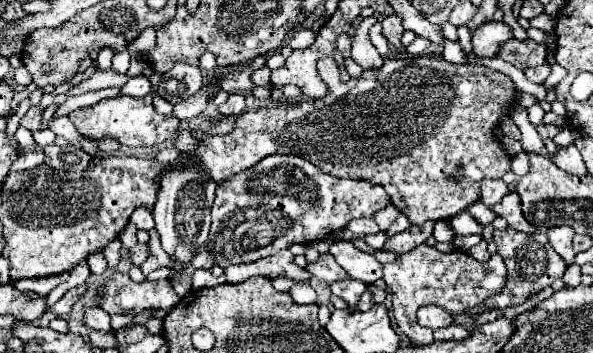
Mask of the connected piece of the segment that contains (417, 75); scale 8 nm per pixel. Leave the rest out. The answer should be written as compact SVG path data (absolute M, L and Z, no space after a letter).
M423 55L423 57L411 57L411 59L385 59L381 69L367 69L359 79L349 79L347 83L339 81L339 69L333 69L333 59L321 59L317 63L319 75L327 81L329 91L325 97L315 99L315 101L297 101L295 105L269 105L269 107L257 107L241 113L237 117L235 127L227 135L215 135L207 137L201 141L201 161L205 161L205 169L209 169L209 177L217 181L217 185L223 185L229 177L257 165L263 157L271 153L295 153L299 157L305 157L311 161L315 167L319 167L323 173L329 173L333 177L343 177L343 179L359 179L359 181L373 181L385 187L387 195L391 197L391 203L405 213L413 225L423 225L425 221L439 221L439 219L451 219L459 211L467 209L471 203L479 201L481 191L479 183L483 179L501 179L507 171L511 171L511 155L501 147L501 139L495 135L495 129L501 123L503 115L509 115L509 107L517 103L517 87L513 85L511 77L499 71L493 71L483 65L455 65L443 59L443 55Z

